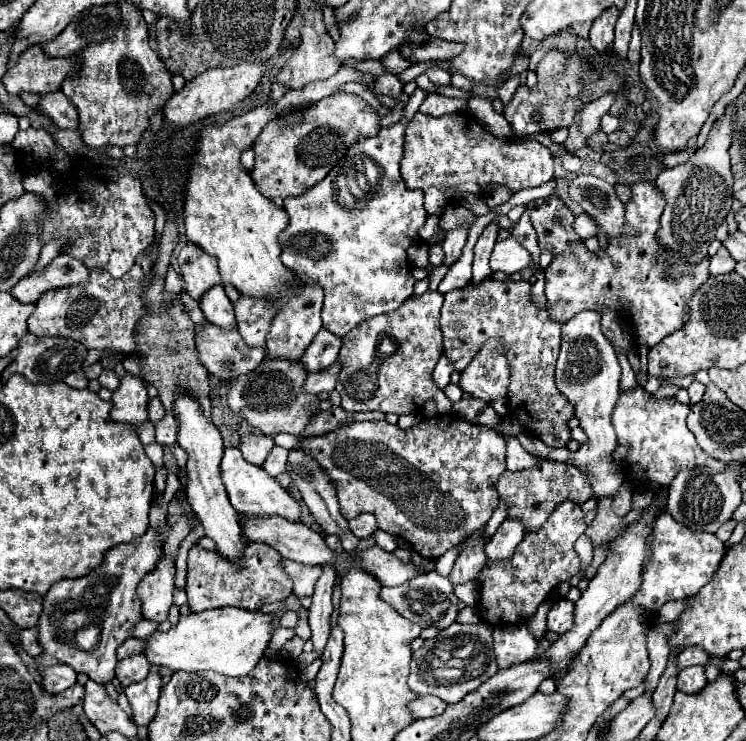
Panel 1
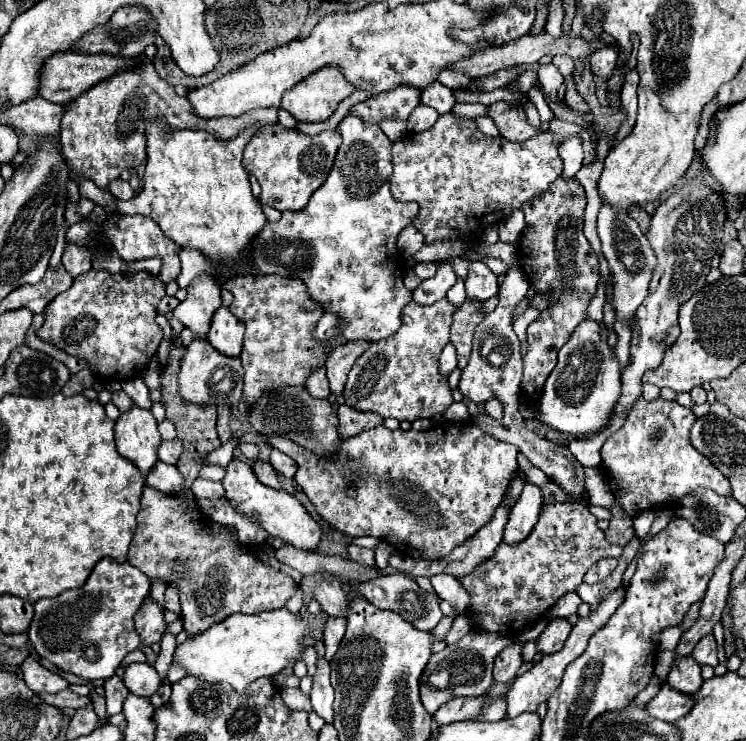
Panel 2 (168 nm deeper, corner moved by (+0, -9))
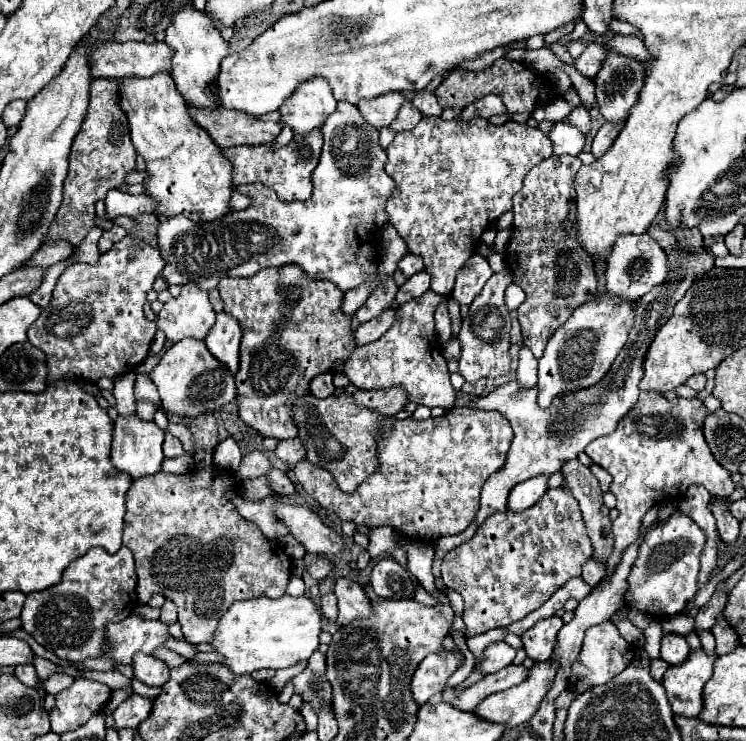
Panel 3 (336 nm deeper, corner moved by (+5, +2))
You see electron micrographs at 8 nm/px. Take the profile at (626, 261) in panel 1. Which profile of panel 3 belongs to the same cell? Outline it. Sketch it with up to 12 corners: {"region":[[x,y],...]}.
{"region":[[518,285],[506,289],[508,311],[516,311],[526,295]]}

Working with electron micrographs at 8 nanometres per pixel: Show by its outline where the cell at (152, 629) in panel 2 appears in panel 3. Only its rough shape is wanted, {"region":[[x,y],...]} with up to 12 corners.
{"region":[[132,613],[106,627],[106,655],[132,665],[134,653],[164,647],[168,627]]}

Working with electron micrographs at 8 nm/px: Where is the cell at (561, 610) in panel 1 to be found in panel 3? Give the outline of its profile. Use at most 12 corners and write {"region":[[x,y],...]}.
{"region":[[538,621],[522,635],[524,651],[536,663],[550,661],[564,621]]}

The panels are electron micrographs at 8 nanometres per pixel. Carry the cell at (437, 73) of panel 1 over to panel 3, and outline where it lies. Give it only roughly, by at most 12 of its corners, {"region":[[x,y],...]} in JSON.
{"region":[[420,93],[412,103],[422,117],[442,113],[434,93]]}

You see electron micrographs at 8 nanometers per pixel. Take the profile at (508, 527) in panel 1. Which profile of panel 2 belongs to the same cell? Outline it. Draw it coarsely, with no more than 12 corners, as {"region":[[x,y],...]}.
{"region":[[527,482],[511,508],[503,542],[519,544],[541,512],[541,490]]}

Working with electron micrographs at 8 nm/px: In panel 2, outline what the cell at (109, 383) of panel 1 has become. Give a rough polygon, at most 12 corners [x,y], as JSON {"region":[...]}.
{"region":[[113,390],[113,402],[121,412],[133,406],[123,390]]}

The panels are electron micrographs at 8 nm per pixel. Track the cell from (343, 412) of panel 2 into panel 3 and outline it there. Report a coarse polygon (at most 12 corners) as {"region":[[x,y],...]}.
{"region":[[402,387],[360,391],[354,399],[382,415],[400,413],[408,399]]}

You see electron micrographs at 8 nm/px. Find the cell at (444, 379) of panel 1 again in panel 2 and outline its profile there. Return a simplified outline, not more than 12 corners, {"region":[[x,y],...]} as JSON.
{"region":[[449,342],[439,358],[443,378],[457,368],[455,346]]}

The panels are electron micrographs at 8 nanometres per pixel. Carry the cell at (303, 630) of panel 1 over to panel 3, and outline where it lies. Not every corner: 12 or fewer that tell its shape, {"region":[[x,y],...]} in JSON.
{"region":[[314,651],[290,679],[294,693],[318,713],[332,707],[326,657]]}

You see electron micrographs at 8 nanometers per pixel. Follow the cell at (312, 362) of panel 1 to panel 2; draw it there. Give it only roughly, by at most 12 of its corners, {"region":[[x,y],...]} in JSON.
{"region":[[317,368],[305,382],[315,398],[329,398],[325,368]]}

